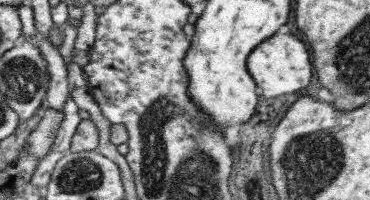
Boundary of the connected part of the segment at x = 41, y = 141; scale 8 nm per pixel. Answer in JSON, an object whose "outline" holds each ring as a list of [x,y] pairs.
{"outline":[[[45,108],[41,121],[36,128],[29,132],[29,143],[31,143],[31,155],[36,157],[39,162],[42,157],[50,150],[58,125],[61,124],[62,113],[57,113],[53,108]]]}

